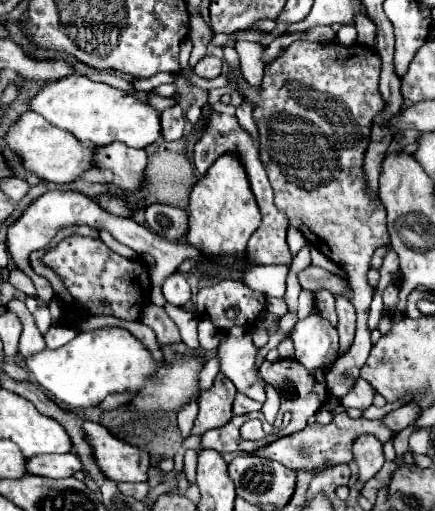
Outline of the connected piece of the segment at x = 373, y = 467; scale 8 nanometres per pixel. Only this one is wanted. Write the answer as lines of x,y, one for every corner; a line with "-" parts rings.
360,435
352,445
354,461
360,467
360,481
372,479
384,465
382,443
374,435

